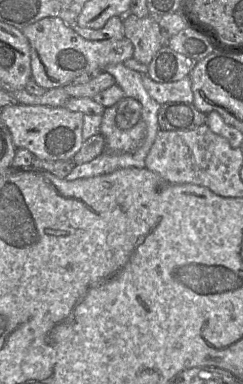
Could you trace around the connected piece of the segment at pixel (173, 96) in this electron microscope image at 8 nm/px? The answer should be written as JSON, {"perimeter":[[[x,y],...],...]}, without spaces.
{"perimeter":[[[142,74],[142,83],[147,93],[159,104],[193,103],[193,92],[189,76],[176,82],[158,83]]]}

